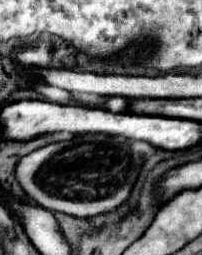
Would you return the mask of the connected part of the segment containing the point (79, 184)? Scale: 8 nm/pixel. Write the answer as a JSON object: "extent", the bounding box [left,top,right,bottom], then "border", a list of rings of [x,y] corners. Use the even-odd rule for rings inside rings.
{"extent":[16,134,144,218],"border":[[[82,134],[30,152],[16,164],[16,180],[24,194],[52,212],[92,218],[122,206],[138,180],[144,156],[118,136]]]}

